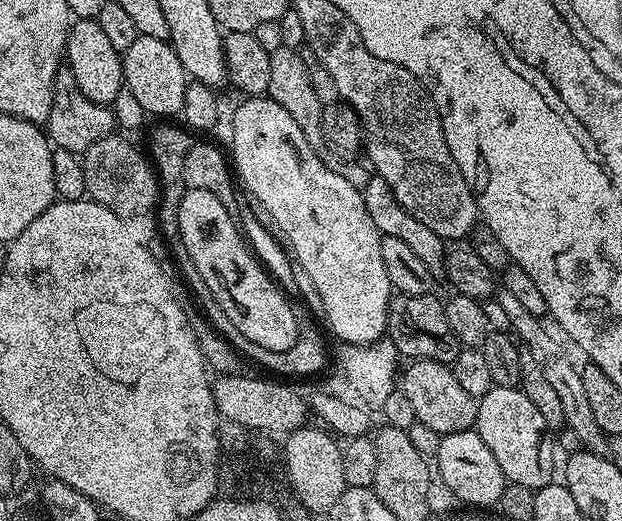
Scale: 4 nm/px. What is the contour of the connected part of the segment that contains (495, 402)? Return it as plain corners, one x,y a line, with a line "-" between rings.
494,386
477,403
477,435
491,448
495,464
499,464
507,483
533,491
542,490
554,481
553,454
545,443
547,427
539,408
527,400
527,396
516,386

